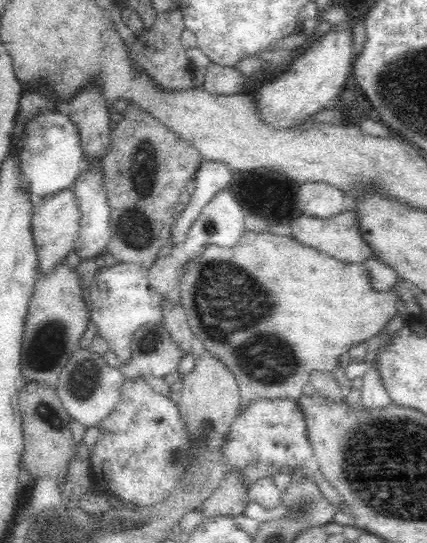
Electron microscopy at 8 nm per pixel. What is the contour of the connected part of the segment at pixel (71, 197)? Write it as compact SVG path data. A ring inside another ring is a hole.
M70 188L55 194L54 197L47 197L34 206L31 222L39 276L50 274L60 262L66 259L70 250L73 250L78 239L80 215L77 198Z

